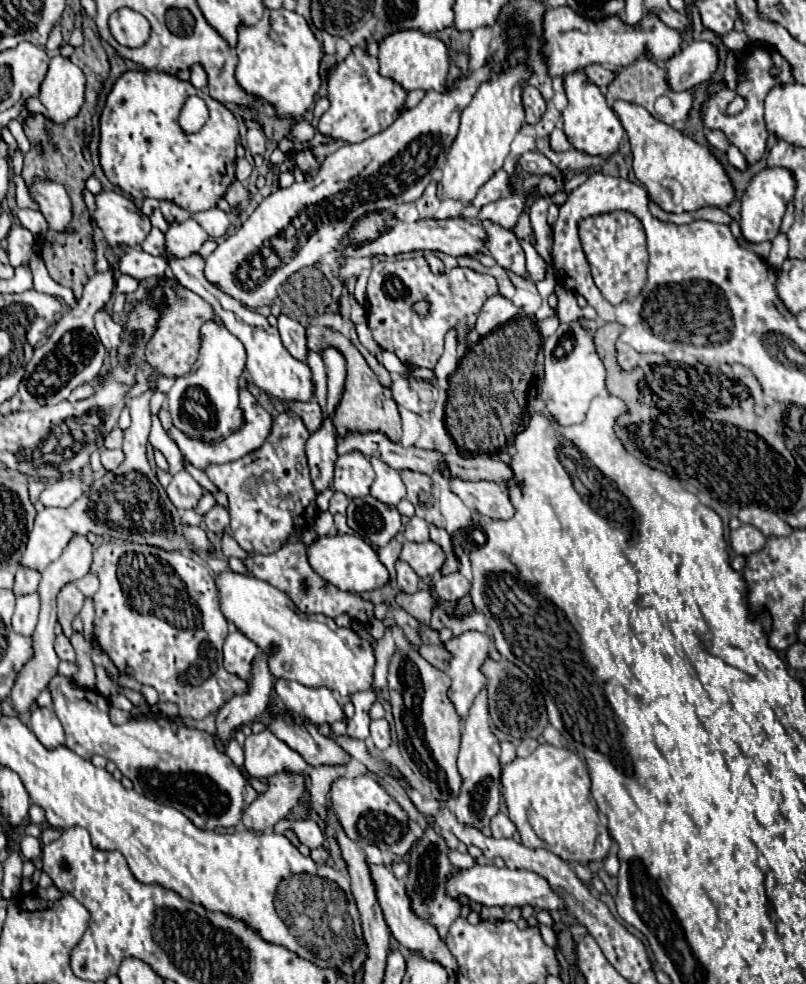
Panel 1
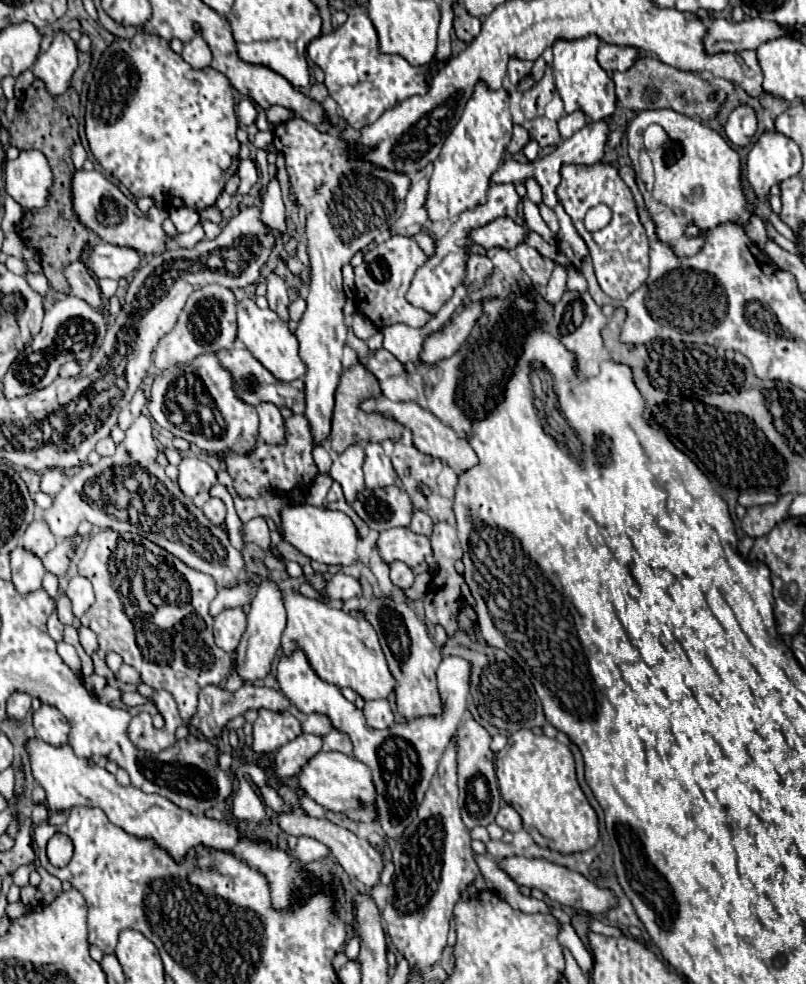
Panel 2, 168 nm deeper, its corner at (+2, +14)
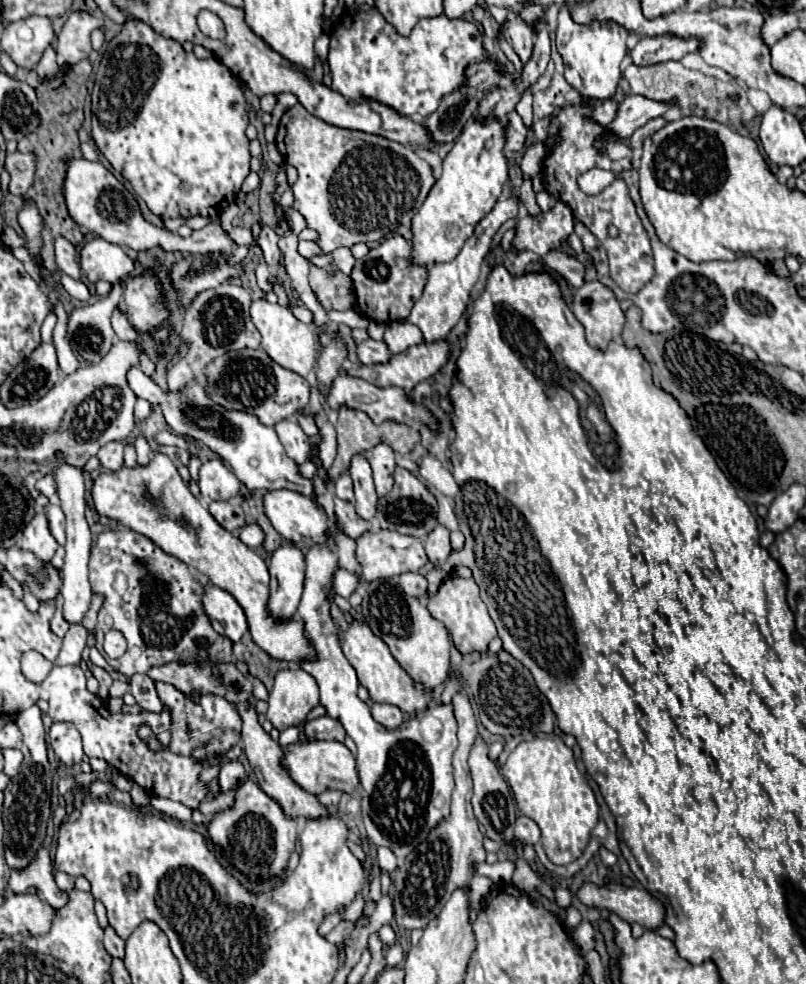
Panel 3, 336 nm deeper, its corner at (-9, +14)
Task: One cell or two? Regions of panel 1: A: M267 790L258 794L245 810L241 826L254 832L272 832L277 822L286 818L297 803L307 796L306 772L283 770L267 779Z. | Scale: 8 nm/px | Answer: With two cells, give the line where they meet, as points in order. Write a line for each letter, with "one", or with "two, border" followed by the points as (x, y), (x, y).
A: one

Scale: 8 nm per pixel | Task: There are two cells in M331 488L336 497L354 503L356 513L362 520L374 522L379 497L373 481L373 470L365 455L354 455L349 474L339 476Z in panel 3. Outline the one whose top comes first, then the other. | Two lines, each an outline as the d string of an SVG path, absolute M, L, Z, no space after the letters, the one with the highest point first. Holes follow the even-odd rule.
M354 455L353 460L351 460L349 475L353 481L356 513L362 520L374 522L379 497L373 481L373 470L371 470L365 455Z
M349 474L339 476L336 481L333 481L331 488L336 497L354 503L355 493L353 490L353 481Z

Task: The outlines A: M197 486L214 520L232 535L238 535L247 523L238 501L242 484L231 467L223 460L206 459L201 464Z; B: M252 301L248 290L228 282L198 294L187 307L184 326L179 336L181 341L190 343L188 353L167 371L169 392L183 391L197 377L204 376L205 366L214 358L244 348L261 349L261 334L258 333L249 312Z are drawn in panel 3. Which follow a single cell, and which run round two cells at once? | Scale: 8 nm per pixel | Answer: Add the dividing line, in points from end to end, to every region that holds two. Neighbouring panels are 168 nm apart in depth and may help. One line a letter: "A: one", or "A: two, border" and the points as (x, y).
A: two, border (237, 499), (222, 500), (208, 501)
B: one

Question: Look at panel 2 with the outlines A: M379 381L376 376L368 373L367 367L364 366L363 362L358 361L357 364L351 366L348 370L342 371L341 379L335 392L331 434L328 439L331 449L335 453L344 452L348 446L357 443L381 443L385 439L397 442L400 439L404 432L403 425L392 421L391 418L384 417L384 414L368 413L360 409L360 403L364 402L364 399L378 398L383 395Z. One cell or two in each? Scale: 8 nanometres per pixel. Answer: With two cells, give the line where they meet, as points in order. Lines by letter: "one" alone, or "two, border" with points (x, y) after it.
A: one

